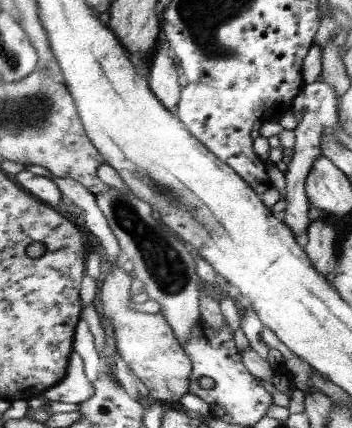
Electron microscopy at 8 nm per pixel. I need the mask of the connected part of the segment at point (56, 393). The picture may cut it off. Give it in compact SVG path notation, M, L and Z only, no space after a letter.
M72 351L69 356L66 372L65 379L49 387L43 396L53 401L80 404L94 395L93 383L89 382L84 372L83 358L76 351Z

